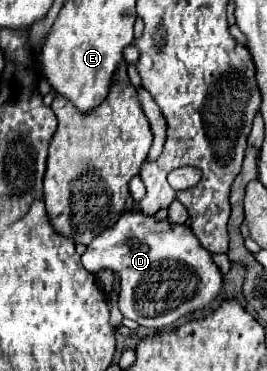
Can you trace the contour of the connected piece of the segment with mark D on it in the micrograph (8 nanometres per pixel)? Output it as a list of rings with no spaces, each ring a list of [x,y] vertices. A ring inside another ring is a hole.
[[[142,212],[122,214],[112,228],[96,236],[82,254],[82,264],[92,274],[102,268],[118,274],[122,280],[118,300],[122,316],[156,330],[168,328],[188,314],[206,310],[224,286],[220,268],[214,264],[212,254],[196,240],[190,226],[154,220]]]

